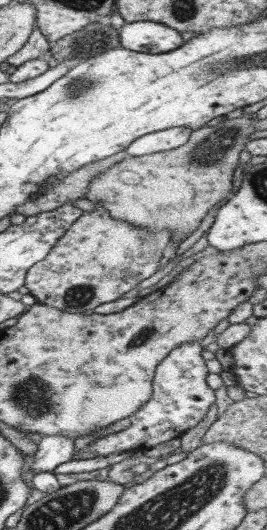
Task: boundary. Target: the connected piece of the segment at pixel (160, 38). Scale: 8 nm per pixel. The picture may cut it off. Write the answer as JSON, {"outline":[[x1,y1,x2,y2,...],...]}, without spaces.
{"outline":[[158,22,125,23,117,32,122,48,141,53,167,53,182,45,180,33]]}

